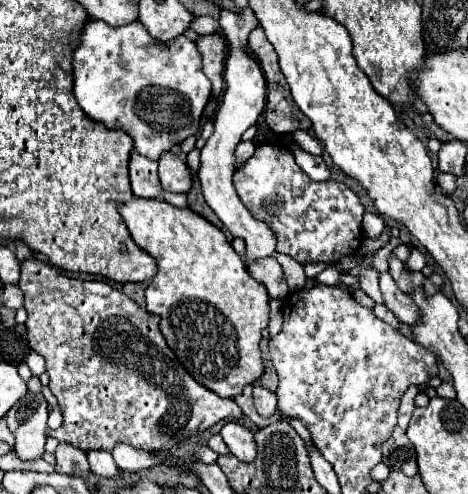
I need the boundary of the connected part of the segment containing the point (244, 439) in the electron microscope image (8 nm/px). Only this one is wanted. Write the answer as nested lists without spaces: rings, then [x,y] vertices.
[[[225,423],[221,427],[221,437],[225,441],[225,445],[229,447],[229,451],[239,459],[239,461],[253,461],[257,455],[257,445],[255,445],[255,437],[253,433],[239,425],[239,423]]]

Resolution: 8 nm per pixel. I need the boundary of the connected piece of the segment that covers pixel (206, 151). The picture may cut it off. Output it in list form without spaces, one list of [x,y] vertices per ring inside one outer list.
[[[245,7],[239,15],[233,15],[231,11],[221,11],[219,17],[223,35],[229,43],[229,57],[227,57],[227,69],[225,69],[225,93],[215,117],[215,133],[207,139],[205,147],[201,149],[201,169],[199,169],[199,183],[205,197],[205,203],[215,211],[215,215],[221,219],[221,223],[233,233],[233,237],[241,237],[247,243],[245,259],[261,259],[271,257],[275,253],[275,237],[271,229],[253,219],[247,207],[241,203],[235,187],[233,187],[233,173],[235,173],[235,147],[241,141],[241,135],[257,123],[259,115],[265,109],[265,95],[267,95],[267,83],[263,77],[261,67],[255,59],[247,53],[247,35],[259,25],[255,21],[255,13]]]

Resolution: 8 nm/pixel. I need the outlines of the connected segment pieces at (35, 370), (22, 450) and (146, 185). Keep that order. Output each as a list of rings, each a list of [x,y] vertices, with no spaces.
[[[31,351],[27,355],[27,365],[29,365],[33,375],[41,375],[45,371],[45,359],[39,353],[35,353],[35,351]]]
[[[27,393],[5,415],[9,431],[15,435],[15,453],[23,461],[43,455],[49,403],[41,393]]]
[[[133,151],[131,161],[129,161],[129,175],[131,175],[131,187],[133,187],[135,197],[157,199],[161,195],[157,161],[151,161]]]

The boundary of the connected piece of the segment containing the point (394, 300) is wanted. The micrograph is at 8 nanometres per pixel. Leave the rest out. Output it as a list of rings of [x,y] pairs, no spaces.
[[[389,271],[379,273],[379,285],[381,285],[381,293],[383,293],[385,307],[391,313],[395,313],[395,317],[401,323],[413,325],[419,319],[419,311],[417,311],[413,299],[407,297],[405,293],[401,293],[401,289],[395,285],[395,281],[393,281],[393,277],[391,277]]]

